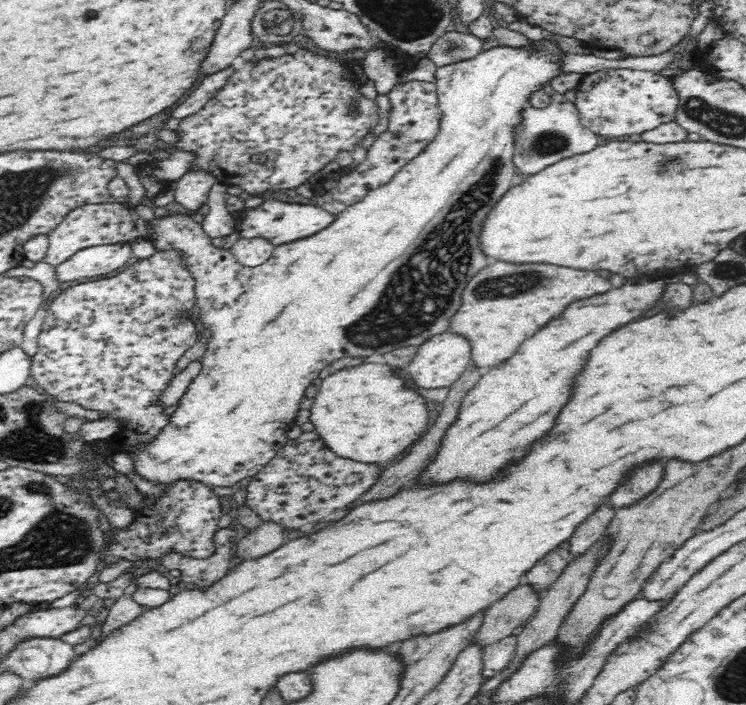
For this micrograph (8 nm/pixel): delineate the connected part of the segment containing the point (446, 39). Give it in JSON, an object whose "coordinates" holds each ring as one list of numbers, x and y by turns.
{"coordinates":[[450,31,434,42,427,58,432,60,437,67,448,66,454,62,470,60,478,56,480,52,490,50,494,46,492,42,480,41,477,36,470,32]]}

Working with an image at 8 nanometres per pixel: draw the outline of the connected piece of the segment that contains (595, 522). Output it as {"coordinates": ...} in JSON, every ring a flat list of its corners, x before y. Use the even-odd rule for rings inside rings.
{"coordinates":[[602,506,596,516,588,518,584,522,584,526,576,528,575,534,568,541,570,544,569,555,573,560,584,556,590,550,590,546,604,538,612,518,614,518,614,510]]}

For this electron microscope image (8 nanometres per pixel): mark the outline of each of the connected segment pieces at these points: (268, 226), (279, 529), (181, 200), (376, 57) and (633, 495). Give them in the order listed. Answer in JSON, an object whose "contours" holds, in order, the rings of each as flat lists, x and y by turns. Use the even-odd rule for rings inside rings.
{"contours":[[[268,198,256,208,250,208,250,210,245,210,243,213,241,211,243,209,234,212,236,217,235,230,239,236,244,238,264,238,275,246,307,239,322,232,324,228,328,228,336,220,335,214,324,210,318,205,288,203]],[[261,520,256,528,247,531,246,537,237,543,235,555,240,558,256,558,272,552,284,542,284,529,278,522]],[[204,171,184,174,180,180,176,180,175,207,182,206,186,216,194,218,200,214,200,208,206,206,215,178]],[[372,45,367,51,365,58,358,63,360,68,365,74,366,78,371,79,376,85,376,91,378,95,387,95,396,84,398,84,398,64,400,62,393,60,393,58,388,57,385,52,385,48,382,45]],[[650,464,644,470,642,468,636,470,632,474,632,478,628,482,624,482,624,486,620,486,610,496,610,500,608,500,610,508,622,510,622,508,628,508,628,506,636,504,638,500,650,496,662,482,662,476,664,476,664,468,660,464]]]}

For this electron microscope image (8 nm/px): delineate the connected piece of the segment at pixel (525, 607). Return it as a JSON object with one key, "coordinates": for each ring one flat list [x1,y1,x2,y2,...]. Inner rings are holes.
{"coordinates":[[527,585,514,588,502,600,483,611,479,629,471,640,484,649,511,636,514,628,523,626,535,613,539,603,537,594]]}

